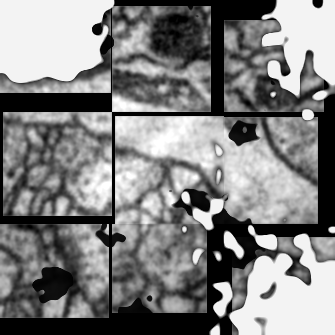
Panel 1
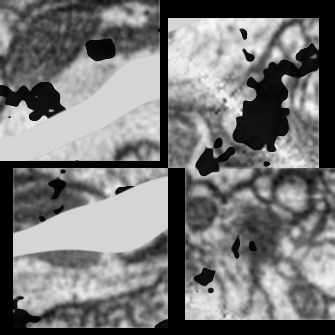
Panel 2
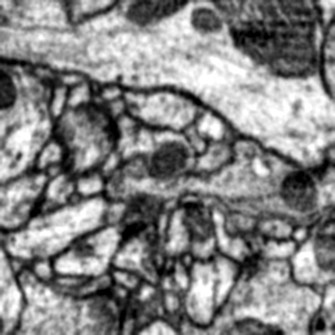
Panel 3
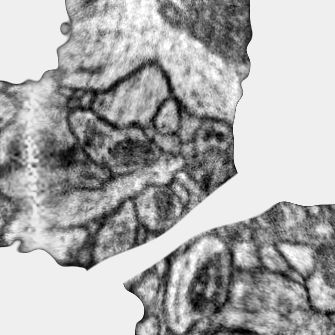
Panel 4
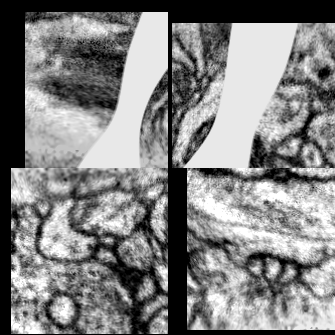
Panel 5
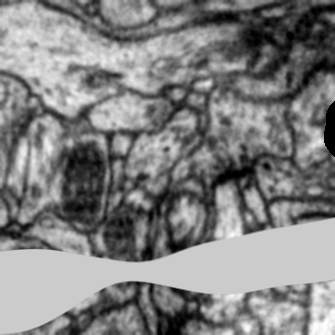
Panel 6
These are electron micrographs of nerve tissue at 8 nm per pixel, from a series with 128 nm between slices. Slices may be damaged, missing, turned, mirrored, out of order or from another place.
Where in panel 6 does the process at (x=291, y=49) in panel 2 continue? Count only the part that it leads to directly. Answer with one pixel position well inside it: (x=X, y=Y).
(x=119, y=145)

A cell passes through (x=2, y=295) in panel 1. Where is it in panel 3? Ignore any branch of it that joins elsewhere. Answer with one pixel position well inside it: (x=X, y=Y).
(x=47, y=236)

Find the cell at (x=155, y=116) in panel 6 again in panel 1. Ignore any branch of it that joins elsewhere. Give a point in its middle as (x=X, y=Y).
(x=98, y=170)

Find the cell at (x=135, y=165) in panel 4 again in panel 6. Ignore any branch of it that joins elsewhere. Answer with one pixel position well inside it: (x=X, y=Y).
(x=151, y=158)

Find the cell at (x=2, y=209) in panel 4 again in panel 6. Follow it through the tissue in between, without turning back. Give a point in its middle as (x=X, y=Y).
(x=281, y=214)

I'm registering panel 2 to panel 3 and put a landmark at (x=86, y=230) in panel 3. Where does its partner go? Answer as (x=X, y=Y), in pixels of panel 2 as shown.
(x=290, y=265)

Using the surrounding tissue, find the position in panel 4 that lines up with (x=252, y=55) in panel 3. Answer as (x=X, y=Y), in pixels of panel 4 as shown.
(x=208, y=40)

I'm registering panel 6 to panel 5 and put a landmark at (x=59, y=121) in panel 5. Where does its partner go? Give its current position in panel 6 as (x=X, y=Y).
(x=59, y=104)

